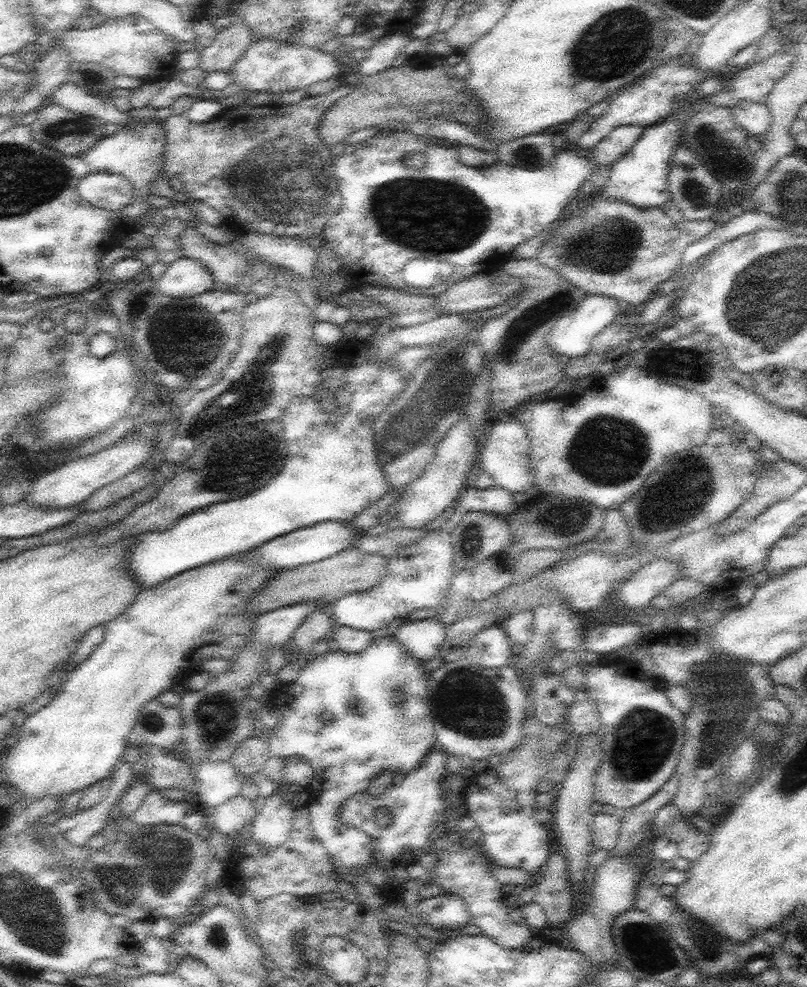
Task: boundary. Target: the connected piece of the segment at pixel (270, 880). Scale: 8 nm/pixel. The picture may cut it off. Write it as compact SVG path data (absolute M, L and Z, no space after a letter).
M305 804L296 807L289 837L278 847L268 851L262 848L249 834L244 843L234 845L226 861L224 884L235 888L241 895L250 891L258 905L264 900L290 894L297 896L319 896L337 891L340 874L335 874L326 847L316 838L311 825L310 811Z

